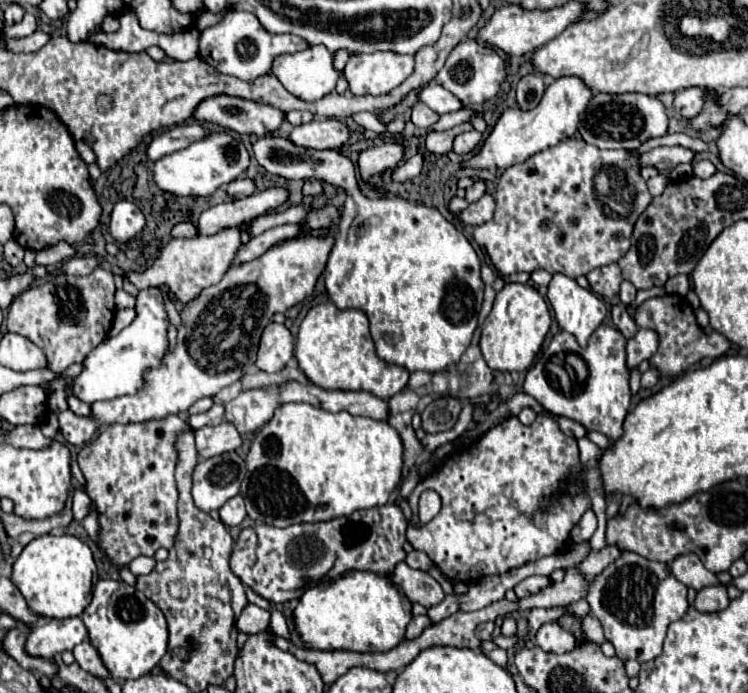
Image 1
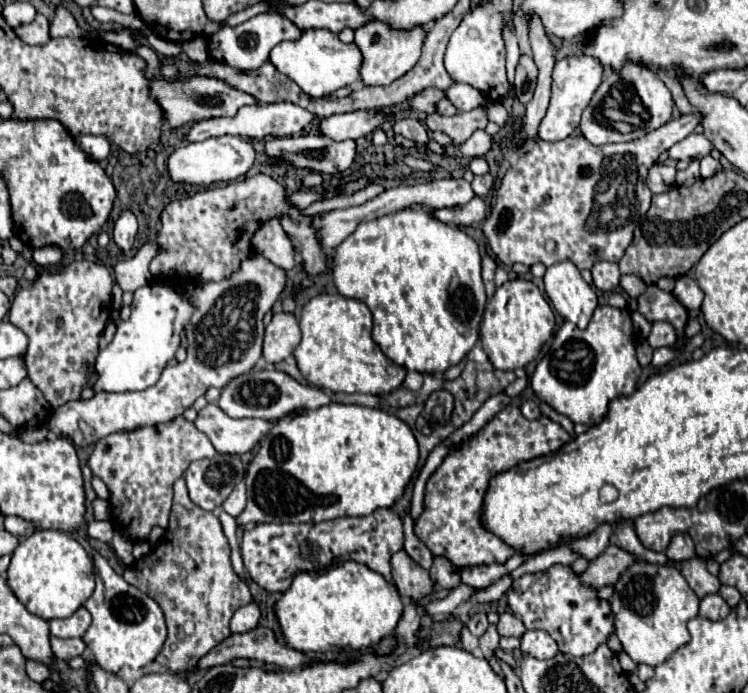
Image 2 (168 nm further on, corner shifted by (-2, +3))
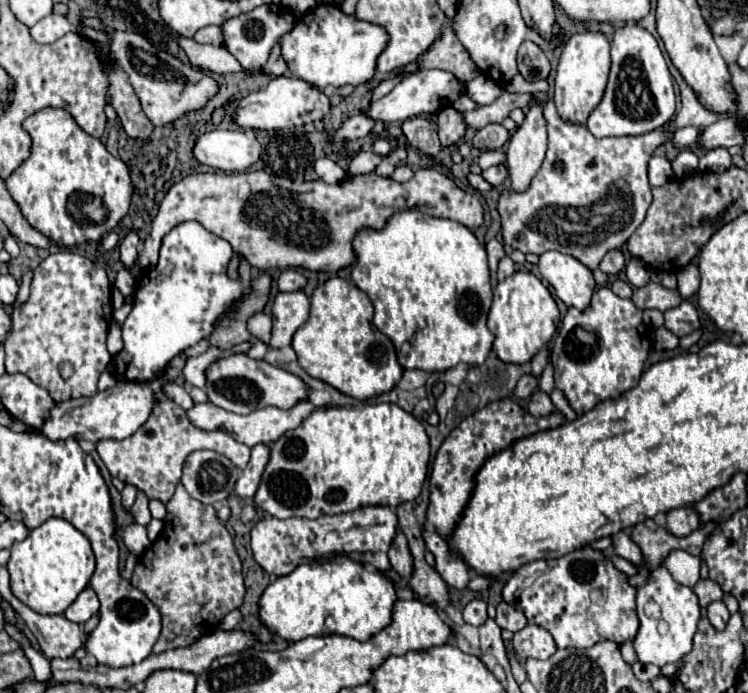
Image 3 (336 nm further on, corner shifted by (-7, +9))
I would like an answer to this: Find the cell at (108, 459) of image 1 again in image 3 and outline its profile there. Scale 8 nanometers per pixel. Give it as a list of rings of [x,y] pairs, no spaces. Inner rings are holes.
[[[169,398],[157,400],[149,420],[133,436],[129,436],[125,440],[101,440],[101,442],[97,442],[97,452],[99,452],[101,460],[105,462],[107,470],[111,472],[111,476],[117,476],[125,484],[137,486],[139,490],[143,490],[147,494],[147,498],[157,498],[165,504],[171,500],[171,496],[179,484],[183,460],[187,458],[189,452],[201,450],[201,448],[225,454],[241,470],[247,466],[249,452],[251,452],[251,448],[235,442],[223,430],[205,432],[205,430],[195,428],[189,422],[185,410]]]

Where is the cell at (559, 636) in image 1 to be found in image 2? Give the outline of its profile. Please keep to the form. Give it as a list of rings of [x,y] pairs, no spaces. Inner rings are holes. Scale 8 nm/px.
[[[528,630],[522,636],[520,650],[534,658],[554,658],[560,652],[556,640],[544,630]]]

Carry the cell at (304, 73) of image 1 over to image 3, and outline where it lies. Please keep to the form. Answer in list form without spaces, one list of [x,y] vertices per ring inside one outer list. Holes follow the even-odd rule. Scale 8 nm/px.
[[[319,4],[305,12],[291,32],[281,38],[283,58],[291,74],[311,82],[317,88],[325,86],[359,86],[373,78],[377,56],[389,42],[385,28],[357,20],[355,14],[345,14],[337,4]]]

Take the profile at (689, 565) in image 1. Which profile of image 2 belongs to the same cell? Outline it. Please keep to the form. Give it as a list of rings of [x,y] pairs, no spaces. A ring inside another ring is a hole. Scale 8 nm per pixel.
[[[676,534],[670,542],[670,546],[666,548],[666,556],[668,556],[670,562],[684,562],[684,560],[696,558],[692,538],[686,536],[686,534]]]

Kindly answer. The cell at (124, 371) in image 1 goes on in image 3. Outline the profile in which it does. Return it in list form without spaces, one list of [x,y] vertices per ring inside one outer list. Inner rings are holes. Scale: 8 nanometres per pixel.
[[[189,220],[177,224],[161,242],[159,250],[159,264],[155,268],[141,272],[137,278],[135,288],[135,302],[133,310],[127,316],[123,324],[123,350],[113,358],[115,362],[115,374],[121,380],[137,380],[137,382],[149,382],[165,372],[165,366],[183,350],[189,346],[195,346],[199,340],[207,340],[209,332],[213,332],[213,324],[217,322],[217,316],[223,316],[249,292],[249,286],[243,282],[235,282],[227,276],[227,264],[233,256],[233,248],[229,242],[221,240],[219,236],[205,230],[199,222]]]

